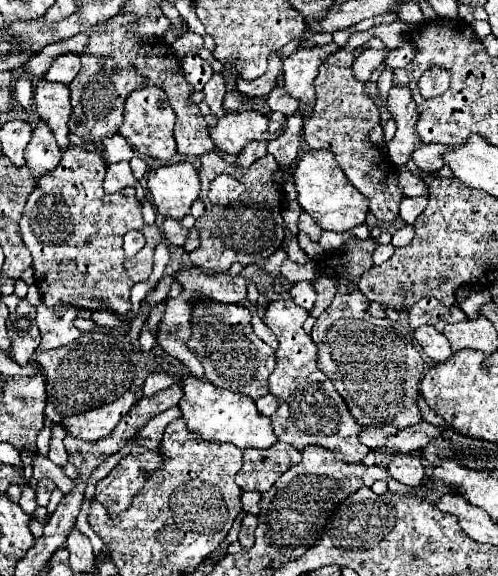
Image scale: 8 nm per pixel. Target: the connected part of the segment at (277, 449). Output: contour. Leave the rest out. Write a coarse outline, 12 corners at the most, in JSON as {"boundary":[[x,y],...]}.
{"boundary":[[286,442],[244,450],[236,484],[270,490],[300,460]]}

